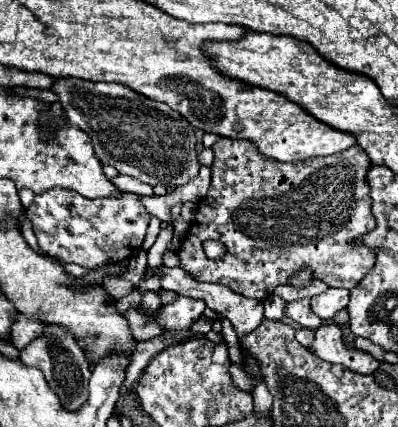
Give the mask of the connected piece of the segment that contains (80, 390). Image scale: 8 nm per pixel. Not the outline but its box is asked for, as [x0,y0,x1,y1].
[20,324,90,410]

